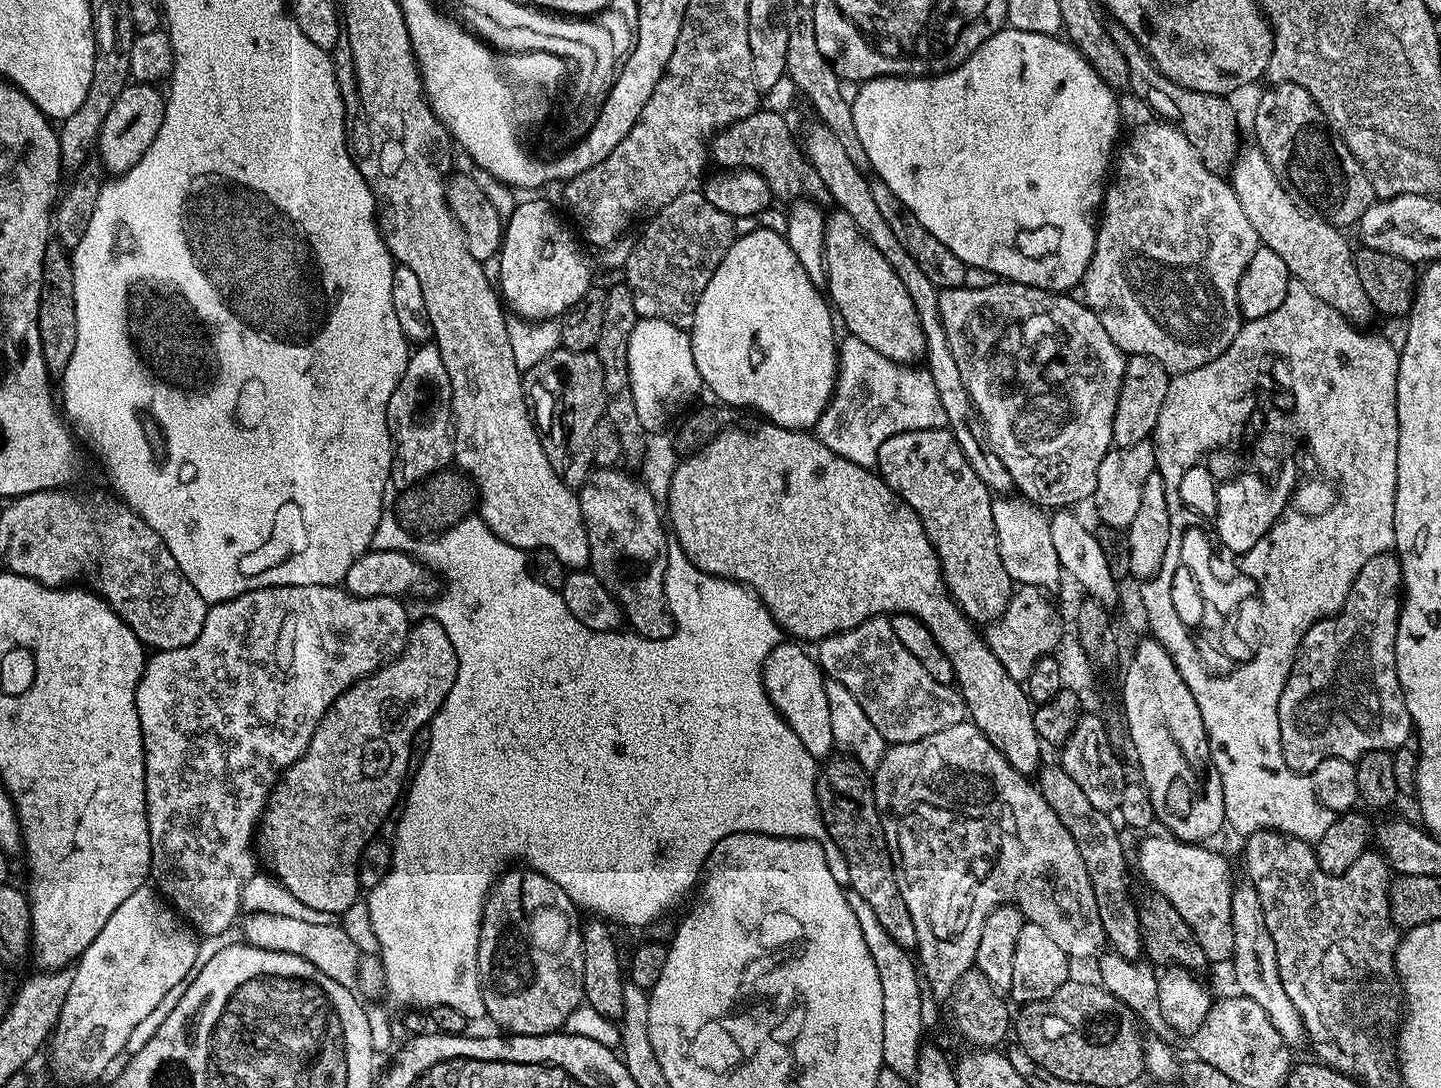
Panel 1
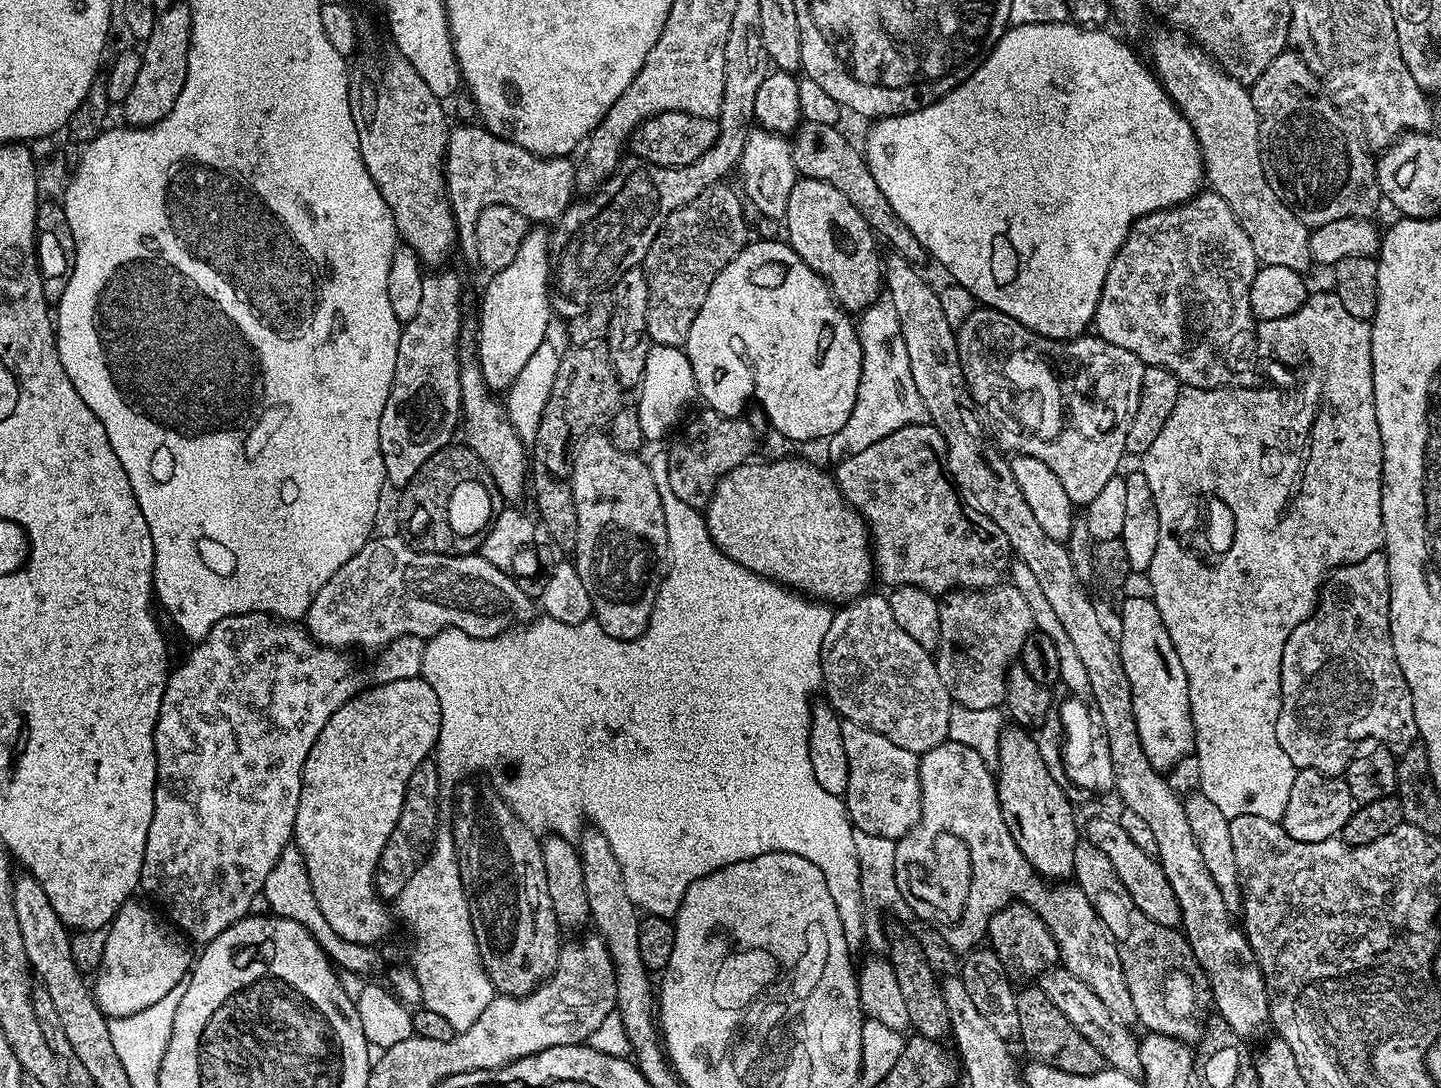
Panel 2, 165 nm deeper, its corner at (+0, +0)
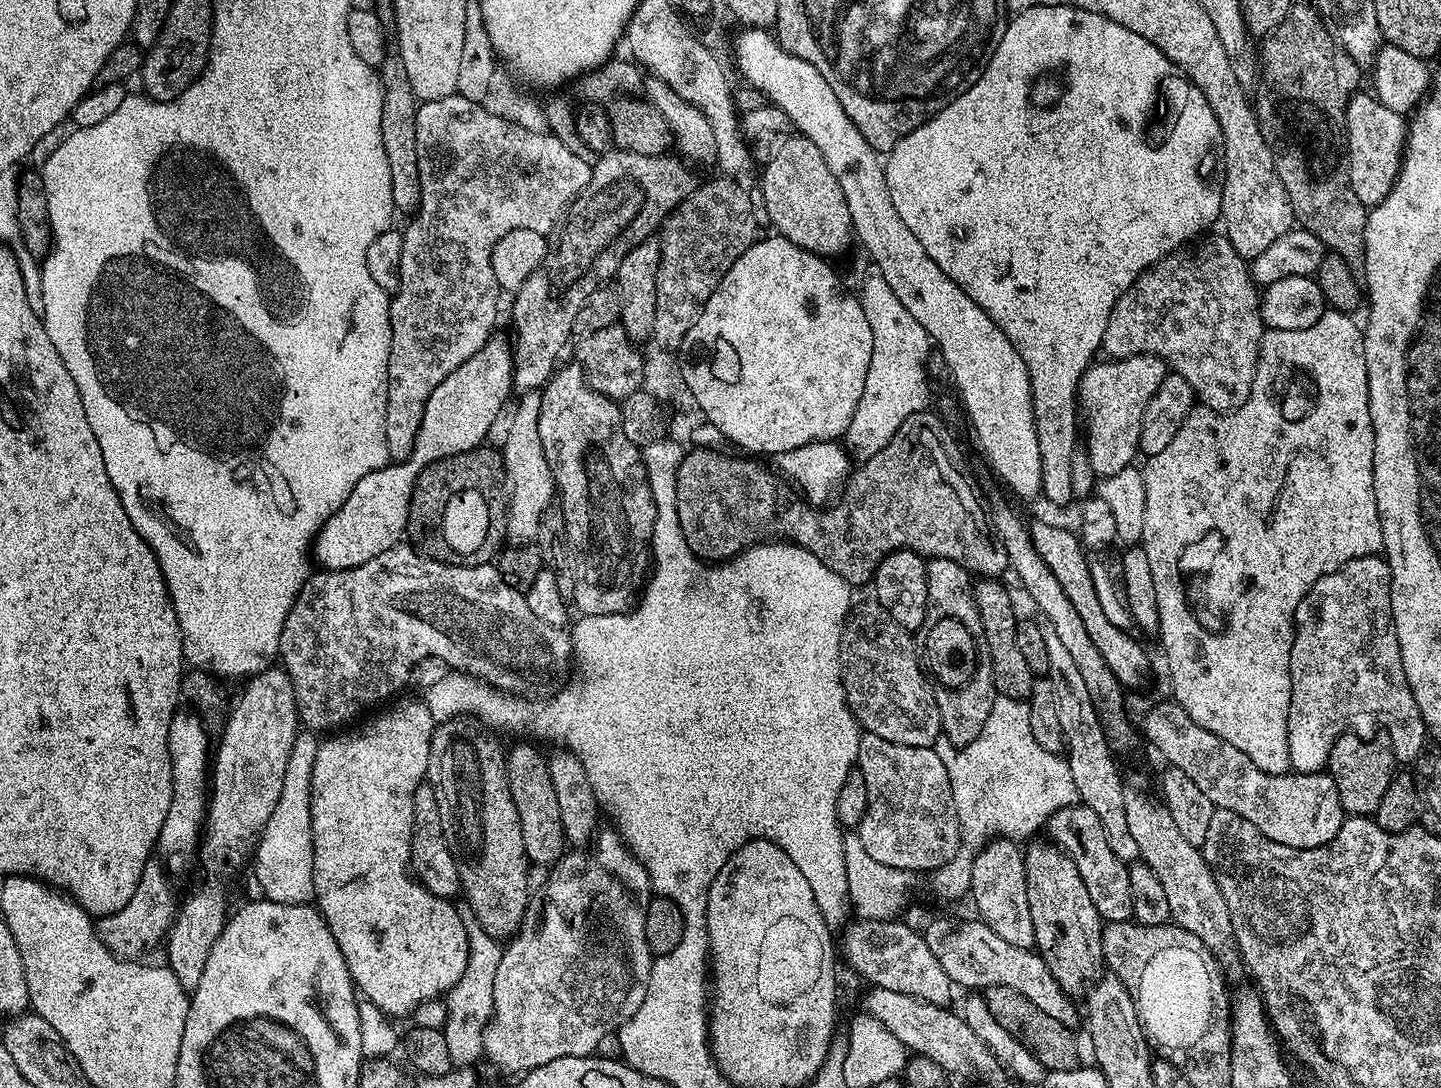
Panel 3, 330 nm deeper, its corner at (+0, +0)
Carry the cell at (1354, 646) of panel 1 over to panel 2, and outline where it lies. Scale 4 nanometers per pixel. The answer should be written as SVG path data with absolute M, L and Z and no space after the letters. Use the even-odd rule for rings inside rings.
M1383 551L1370 554L1353 564L1345 564L1329 575L1325 585L1320 589L1320 599L1316 609L1294 628L1286 640L1286 650L1282 650L1282 666L1280 667L1280 708L1278 726L1276 727L1278 746L1286 750L1290 762L1296 769L1309 768L1322 772L1326 776L1340 776L1348 768L1348 763L1354 758L1352 744L1364 744L1367 740L1376 740L1377 745L1389 750L1405 750L1418 740L1416 723L1414 722L1414 702L1410 694L1410 686L1398 666L1398 658L1394 654L1394 642L1390 638L1390 578L1388 577L1388 558Z

